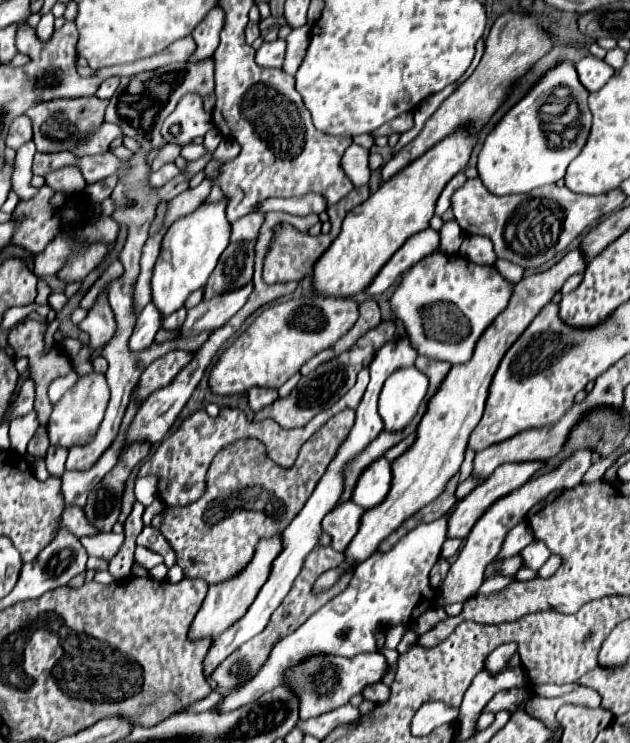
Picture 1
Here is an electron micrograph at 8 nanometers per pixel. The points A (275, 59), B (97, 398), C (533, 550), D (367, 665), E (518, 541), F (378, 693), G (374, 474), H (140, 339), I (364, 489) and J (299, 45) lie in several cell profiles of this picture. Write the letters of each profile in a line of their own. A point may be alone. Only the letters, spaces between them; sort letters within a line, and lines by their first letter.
A
B
C
D
E
F
G I
H
J

